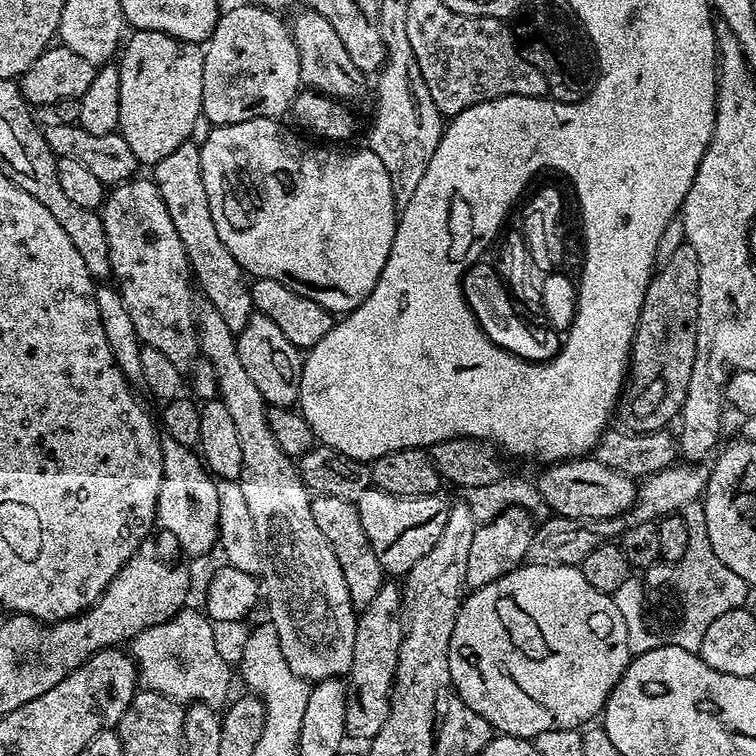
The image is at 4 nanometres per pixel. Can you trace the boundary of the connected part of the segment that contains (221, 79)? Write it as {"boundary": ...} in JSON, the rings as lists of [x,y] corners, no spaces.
{"boundary":[[[255,3],[240,4],[237,8],[232,8],[223,13],[220,19],[216,21],[216,29],[206,41],[206,47],[203,49],[204,54],[204,69],[202,70],[202,116],[206,121],[209,120],[209,125],[219,126],[222,124],[237,124],[238,122],[246,122],[254,118],[266,118],[267,120],[275,120],[283,117],[283,112],[287,113],[292,107],[293,100],[296,99],[297,92],[301,91],[302,81],[300,79],[300,59],[298,58],[298,50],[292,41],[292,34],[289,27],[284,25],[275,17],[273,11],[266,8],[261,8]]]}

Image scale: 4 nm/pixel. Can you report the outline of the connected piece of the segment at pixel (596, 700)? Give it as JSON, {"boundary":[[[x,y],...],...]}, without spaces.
{"boundary":[[[531,562],[525,563],[498,578],[490,585],[484,585],[475,589],[461,603],[460,613],[454,622],[454,634],[450,638],[450,650],[448,651],[448,665],[450,666],[450,684],[455,695],[474,714],[482,714],[486,722],[492,724],[497,733],[505,736],[519,736],[521,738],[535,738],[546,730],[555,728],[583,729],[585,725],[601,715],[604,705],[608,703],[608,695],[616,689],[617,682],[624,677],[624,669],[633,659],[634,653],[628,636],[628,624],[620,613],[620,608],[615,604],[613,597],[606,592],[594,590],[590,582],[580,573],[576,566],[542,566]]]}

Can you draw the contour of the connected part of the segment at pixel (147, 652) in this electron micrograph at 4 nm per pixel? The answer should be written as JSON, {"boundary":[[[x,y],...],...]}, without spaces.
{"boundary":[[[184,610],[171,620],[163,620],[137,633],[130,641],[130,655],[136,665],[138,680],[149,692],[160,692],[177,702],[199,702],[220,710],[229,703],[228,664],[216,649],[216,632],[213,621],[203,611]]]}

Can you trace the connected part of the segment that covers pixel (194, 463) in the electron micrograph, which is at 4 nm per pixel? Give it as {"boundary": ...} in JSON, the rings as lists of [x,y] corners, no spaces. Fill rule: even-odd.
{"boundary":[[[164,438],[160,442],[162,452],[162,470],[164,481],[160,487],[160,493],[156,499],[156,511],[158,524],[161,524],[170,535],[176,539],[176,544],[188,556],[204,556],[211,548],[217,547],[220,539],[220,526],[218,516],[220,514],[220,486],[211,472],[204,467],[204,461],[193,449],[182,446],[178,442]]]}

